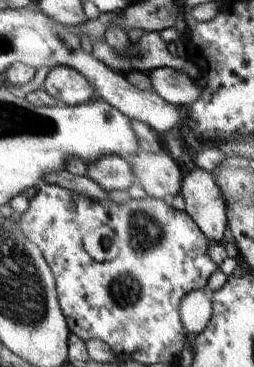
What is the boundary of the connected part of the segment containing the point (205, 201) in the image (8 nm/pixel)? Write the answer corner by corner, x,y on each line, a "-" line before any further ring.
195,167
183,178
179,194
184,198
183,210
194,220
198,229
210,242
224,243
228,223
225,201
213,175

